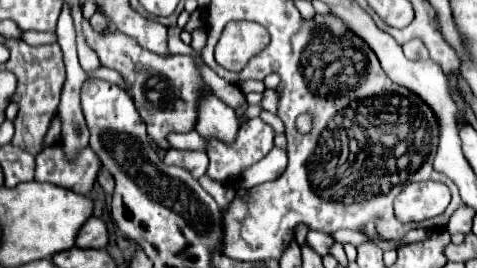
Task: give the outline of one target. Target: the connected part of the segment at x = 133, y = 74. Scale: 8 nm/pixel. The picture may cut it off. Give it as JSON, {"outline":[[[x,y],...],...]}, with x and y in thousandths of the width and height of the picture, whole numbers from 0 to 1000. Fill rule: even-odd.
{"outline":[[[174,75],[174,134],[178,134],[182,172],[203,194],[203,209],[216,231],[216,246],[241,254],[241,261],[249,261],[258,276],[262,306],[270,313],[270,351],[283,373],[283,403],[296,425],[296,440],[304,448],[304,463],[308,463],[308,500],[338,552],[354,552],[354,537],[346,522],[346,507],[354,493],[396,493],[396,485],[405,485],[409,448],[413,448],[413,366],[417,366],[413,343],[421,343],[421,328],[430,321],[430,306],[421,299],[417,254],[409,246],[409,224],[400,209],[363,209],[363,201],[354,201],[346,216],[342,209],[329,209],[329,201],[321,201],[312,187],[300,187],[279,142],[262,134],[256,119],[243,116],[239,127],[229,127],[229,134],[199,119],[187,97],[182,75]]]}

